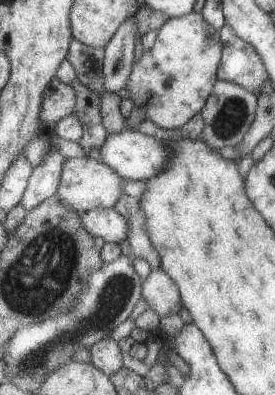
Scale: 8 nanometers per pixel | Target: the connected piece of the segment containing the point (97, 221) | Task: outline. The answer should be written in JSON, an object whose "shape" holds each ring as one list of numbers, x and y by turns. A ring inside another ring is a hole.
{"shape":[[115,208,92,209,78,213,81,225,94,237,101,237,107,243,120,243,127,240,129,223,127,218,115,211]]}

